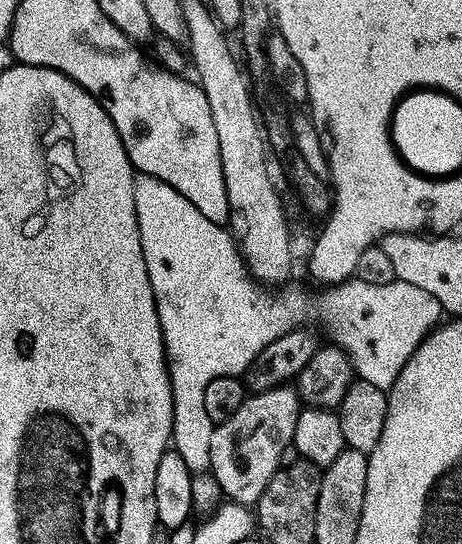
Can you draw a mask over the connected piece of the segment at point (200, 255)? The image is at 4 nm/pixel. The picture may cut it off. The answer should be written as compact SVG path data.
M139 174L135 179L135 214L141 232L145 268L149 268L149 280L153 284L153 296L161 320L163 347L167 349L167 371L173 392L171 446L192 472L207 472L211 468L209 447L216 425L210 422L205 412L205 388L209 387L209 382L227 375L242 375L258 359L255 358L258 354L262 355L269 344L290 330L306 327L310 318L316 318L327 329L331 337L328 339L351 355L354 373L362 381L388 391L397 376L401 376L401 368L405 368L409 356L413 356L423 339L440 325L445 314L443 305L425 292L425 288L398 280L389 284L369 284L355 276L337 286L320 289L320 294L315 295L291 285L283 288L288 290L272 292L251 277L226 225L201 216L201 212L177 192L177 188L148 174Z

